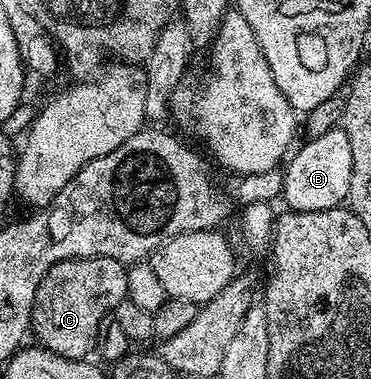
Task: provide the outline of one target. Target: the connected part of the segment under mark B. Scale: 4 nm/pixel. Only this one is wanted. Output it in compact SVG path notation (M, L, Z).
M330 128L323 132L323 136L302 143L292 151L283 166L285 179L281 198L286 202L284 205L299 212L319 212L342 205L351 188L351 140L347 140L347 132L344 128Z

